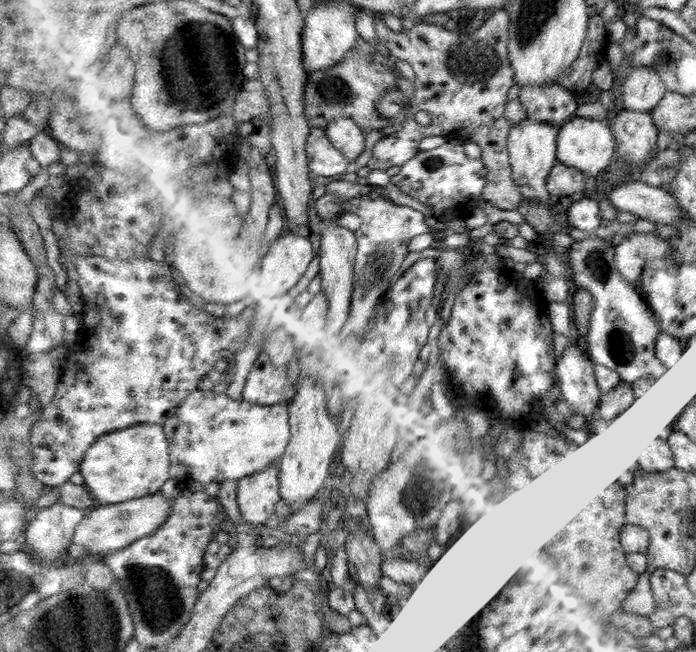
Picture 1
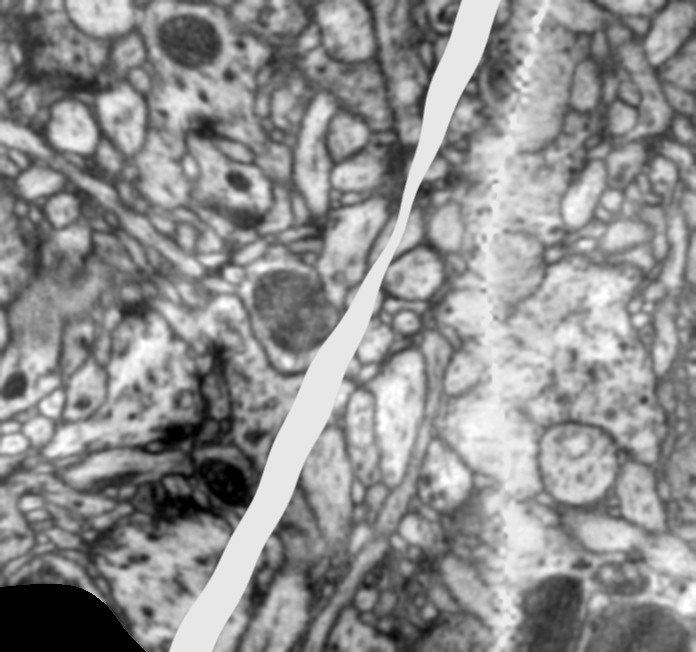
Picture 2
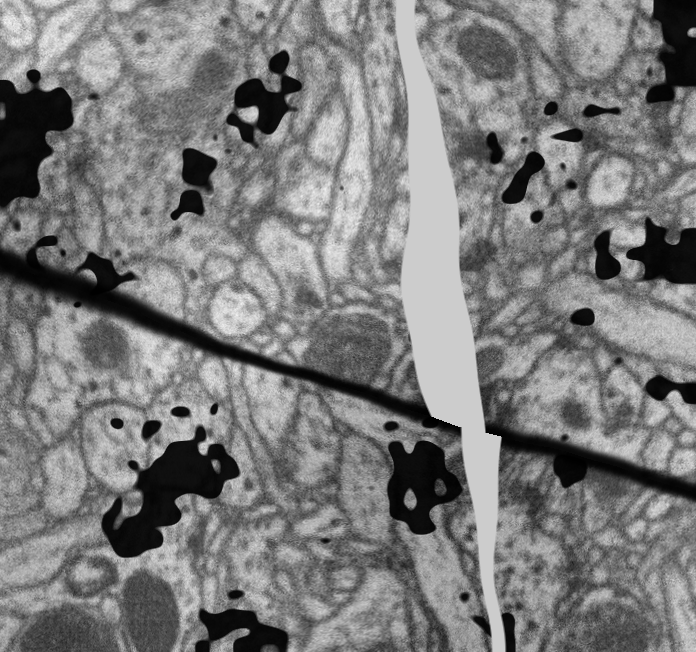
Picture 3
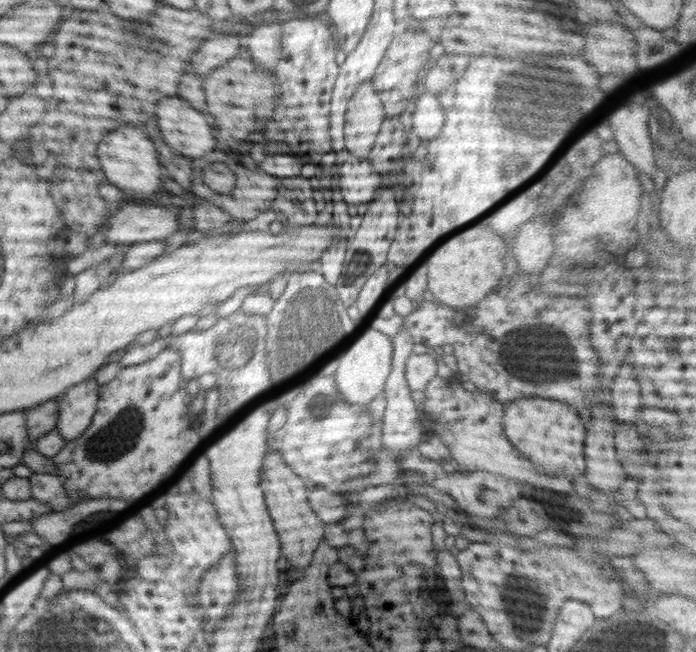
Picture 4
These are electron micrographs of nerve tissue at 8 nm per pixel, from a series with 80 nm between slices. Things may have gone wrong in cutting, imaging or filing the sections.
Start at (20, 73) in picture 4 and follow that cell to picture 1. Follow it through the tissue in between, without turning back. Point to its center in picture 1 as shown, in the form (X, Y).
(643, 90)

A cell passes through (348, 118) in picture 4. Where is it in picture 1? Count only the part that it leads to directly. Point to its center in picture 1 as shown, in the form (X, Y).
(346, 134)

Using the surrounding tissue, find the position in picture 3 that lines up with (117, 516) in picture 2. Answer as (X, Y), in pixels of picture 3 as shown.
(570, 521)

